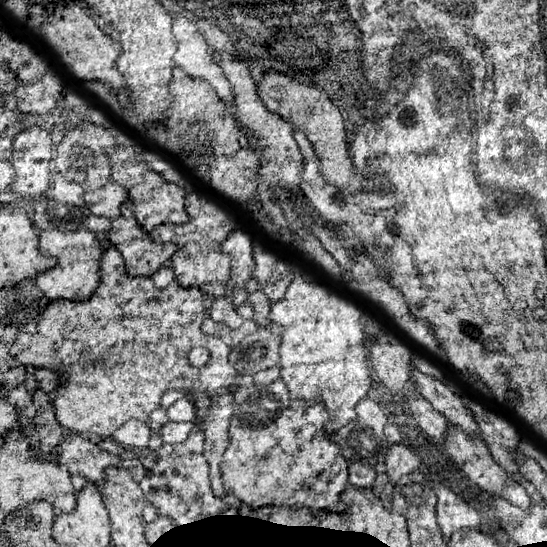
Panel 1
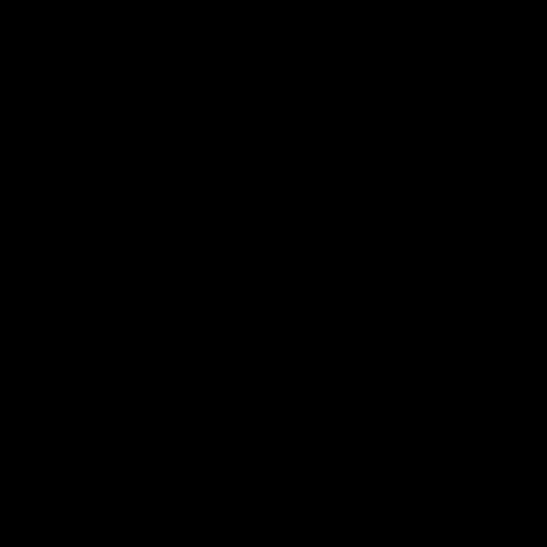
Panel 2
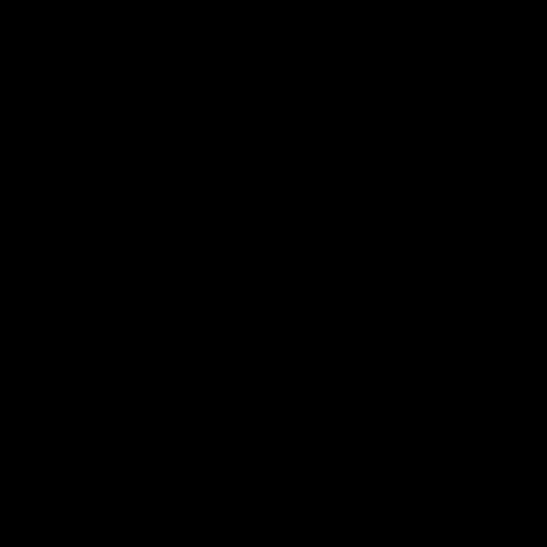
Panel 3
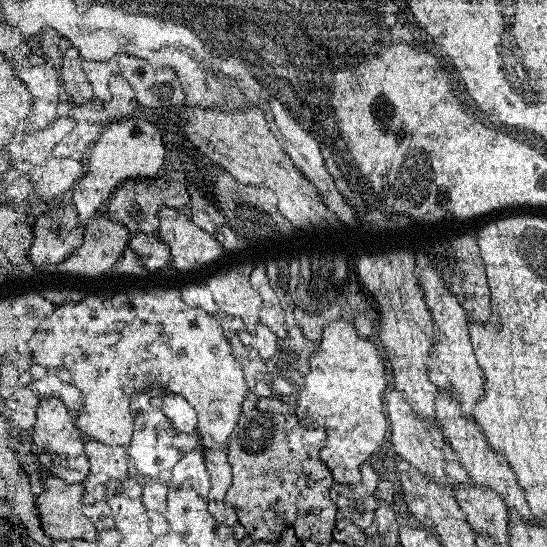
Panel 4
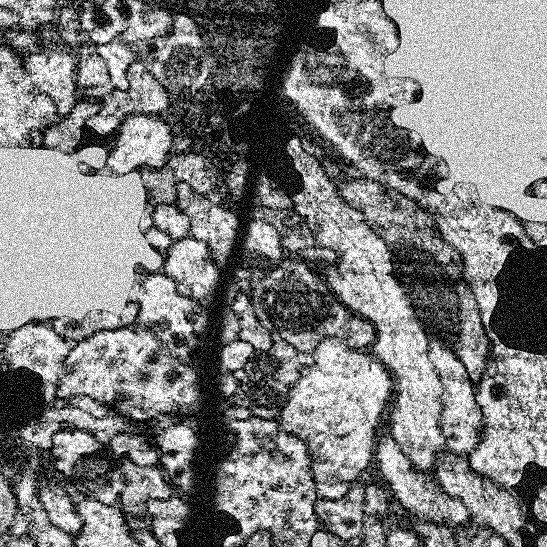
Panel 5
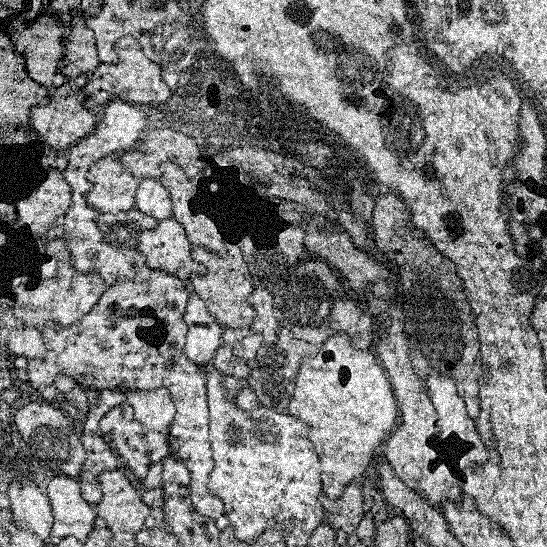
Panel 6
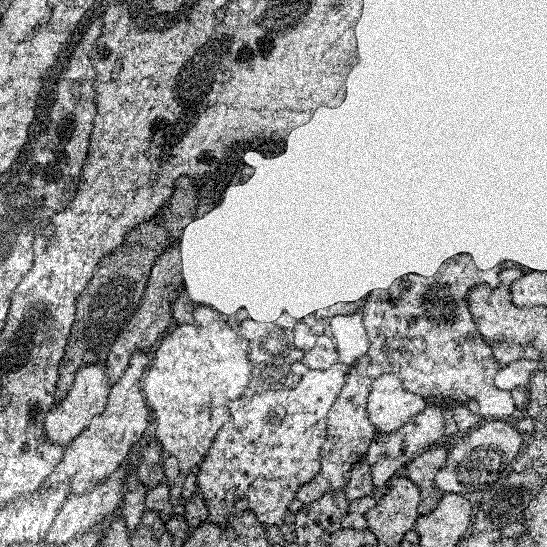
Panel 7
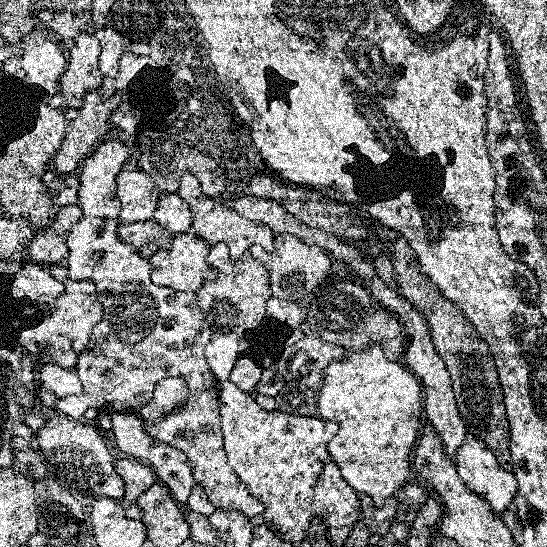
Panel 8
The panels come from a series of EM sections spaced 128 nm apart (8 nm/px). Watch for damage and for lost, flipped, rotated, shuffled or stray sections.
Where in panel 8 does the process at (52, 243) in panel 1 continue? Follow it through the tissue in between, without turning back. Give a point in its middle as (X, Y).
(62, 326)

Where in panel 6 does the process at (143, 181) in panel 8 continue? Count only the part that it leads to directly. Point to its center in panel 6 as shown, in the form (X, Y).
(114, 189)

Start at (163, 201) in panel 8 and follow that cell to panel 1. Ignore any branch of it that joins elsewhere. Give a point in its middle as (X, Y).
(107, 201)

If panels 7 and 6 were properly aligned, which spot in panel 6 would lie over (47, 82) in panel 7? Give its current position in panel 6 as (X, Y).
(544, 138)

